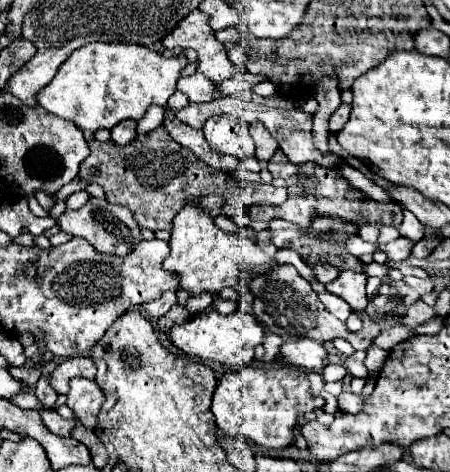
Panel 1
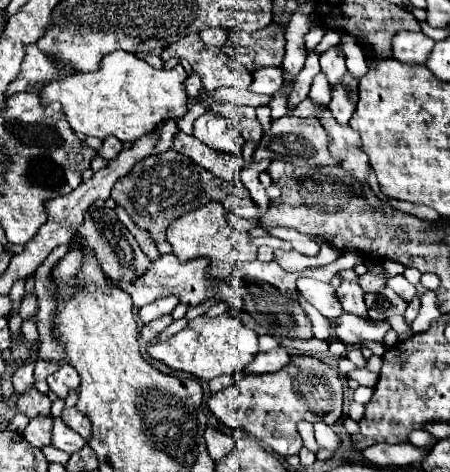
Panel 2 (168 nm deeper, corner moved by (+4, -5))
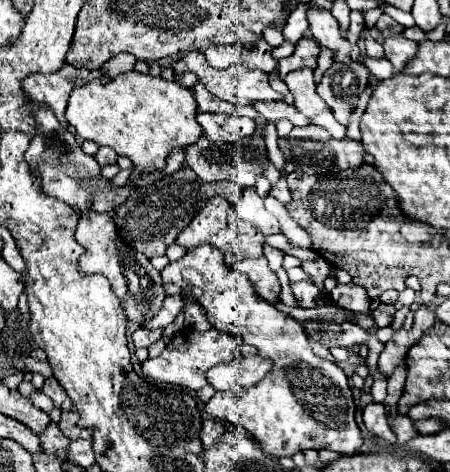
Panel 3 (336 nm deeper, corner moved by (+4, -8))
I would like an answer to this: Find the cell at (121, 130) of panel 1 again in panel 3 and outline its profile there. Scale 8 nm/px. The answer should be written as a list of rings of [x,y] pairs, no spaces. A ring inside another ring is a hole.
[[[100,148],[98,152],[96,152],[96,162],[100,164],[100,166],[108,166],[108,164],[114,164],[116,162],[116,158],[118,158],[118,154],[112,150],[112,148]]]

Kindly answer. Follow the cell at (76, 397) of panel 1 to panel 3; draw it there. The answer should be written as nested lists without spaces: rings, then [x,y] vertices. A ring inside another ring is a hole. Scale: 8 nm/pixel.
[[[66,410],[66,412],[62,412],[62,418],[60,418],[60,422],[58,422],[58,428],[60,428],[62,434],[64,434],[66,438],[70,438],[70,440],[80,440],[80,438],[92,440],[92,430],[78,426],[78,412],[76,412],[76,410]]]

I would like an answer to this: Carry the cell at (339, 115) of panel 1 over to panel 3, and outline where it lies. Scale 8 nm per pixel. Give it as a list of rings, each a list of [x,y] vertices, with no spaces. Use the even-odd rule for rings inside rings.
[[[334,62],[316,84],[318,96],[330,106],[340,124],[348,124],[358,104],[358,96],[370,82],[370,70],[360,62]]]

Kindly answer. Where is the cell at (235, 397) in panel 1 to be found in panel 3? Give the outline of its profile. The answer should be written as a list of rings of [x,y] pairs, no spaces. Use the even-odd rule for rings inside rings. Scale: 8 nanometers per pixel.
[[[200,244],[192,250],[188,250],[180,260],[170,262],[166,266],[166,270],[162,272],[162,280],[164,280],[164,288],[166,294],[186,294],[184,290],[188,290],[206,310],[208,320],[214,328],[218,330],[226,330],[234,336],[240,336],[242,342],[254,346],[254,348],[280,348],[278,350],[278,358],[270,370],[270,374],[256,386],[244,390],[242,394],[234,394],[234,392],[216,392],[208,402],[206,402],[206,412],[216,418],[216,420],[224,420],[236,426],[242,426],[244,430],[248,430],[256,442],[262,444],[262,450],[270,456],[294,456],[296,452],[304,452],[304,450],[320,450],[320,448],[328,448],[340,454],[356,454],[362,446],[362,432],[354,420],[356,414],[356,404],[354,404],[354,396],[348,384],[346,374],[342,372],[342,368],[330,360],[324,360],[320,356],[316,356],[312,352],[312,346],[304,334],[304,328],[300,326],[300,322],[296,322],[294,318],[278,312],[272,304],[268,304],[266,300],[262,300],[252,284],[248,282],[246,274],[240,274],[238,270],[232,270],[224,264],[224,256],[218,248],[214,248],[212,244]]]

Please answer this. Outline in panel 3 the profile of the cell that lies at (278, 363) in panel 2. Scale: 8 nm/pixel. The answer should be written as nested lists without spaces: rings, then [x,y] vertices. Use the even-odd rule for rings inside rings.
[[[236,356],[236,360],[228,364],[218,364],[206,372],[208,384],[212,384],[216,390],[238,390],[238,388],[250,388],[258,384],[266,374],[270,372],[270,360],[262,360],[262,356]]]

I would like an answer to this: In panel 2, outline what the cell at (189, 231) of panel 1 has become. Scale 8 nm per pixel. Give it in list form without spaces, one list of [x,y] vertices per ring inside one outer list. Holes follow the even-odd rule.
[[[216,201],[184,213],[182,217],[174,219],[170,223],[170,229],[168,229],[168,243],[172,245],[172,253],[180,261],[192,261],[192,259],[198,259],[198,257],[208,259],[210,261],[208,275],[212,279],[228,279],[232,275],[232,271],[236,269],[236,265],[238,265],[236,253],[234,253],[234,247],[238,247],[236,237],[240,237],[240,233],[226,223],[224,207]]]

